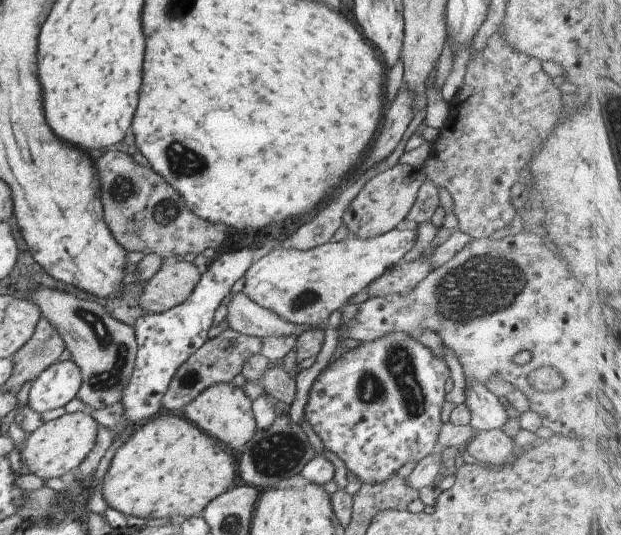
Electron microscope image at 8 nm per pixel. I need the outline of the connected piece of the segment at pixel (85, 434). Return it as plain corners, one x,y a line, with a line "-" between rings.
89,410
66,413
57,419
45,422
29,433
21,450
21,462
27,466
31,474
44,481
55,477
67,478
93,449
97,439
97,429
99,429
97,423
98,421
89,415

